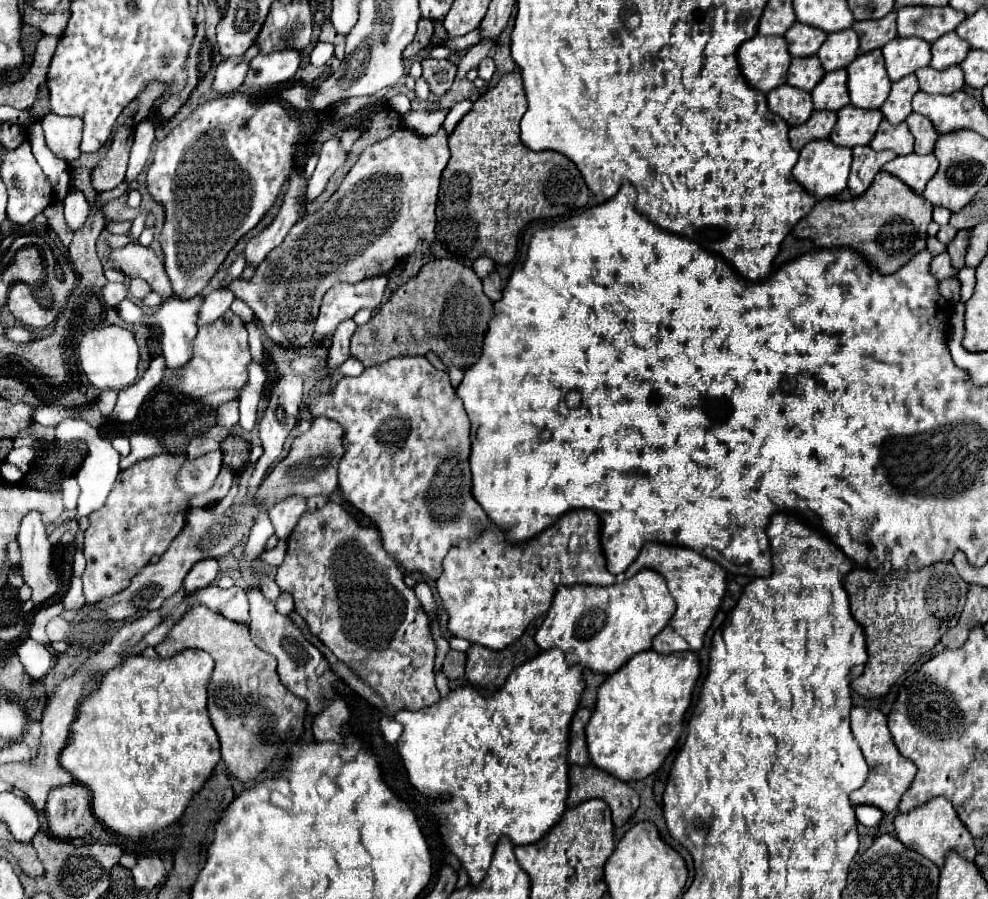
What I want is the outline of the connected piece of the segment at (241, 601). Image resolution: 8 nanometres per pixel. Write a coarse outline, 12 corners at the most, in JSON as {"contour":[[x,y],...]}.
{"contour":[[207,586],[189,608],[199,604],[235,622],[249,622],[245,590]]}

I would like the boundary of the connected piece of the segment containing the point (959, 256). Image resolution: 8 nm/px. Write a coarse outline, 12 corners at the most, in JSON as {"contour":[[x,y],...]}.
{"contour":[[959,230],[947,246],[953,270],[959,274],[965,267],[965,248],[969,230]]}

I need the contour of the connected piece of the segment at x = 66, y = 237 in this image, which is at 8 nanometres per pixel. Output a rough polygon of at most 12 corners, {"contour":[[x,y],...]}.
{"contour":[[51,204],[43,210],[47,222],[69,246],[73,232],[63,220],[63,206]]}

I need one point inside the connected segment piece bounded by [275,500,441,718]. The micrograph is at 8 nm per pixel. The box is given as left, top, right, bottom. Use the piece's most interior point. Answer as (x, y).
(351, 593)

